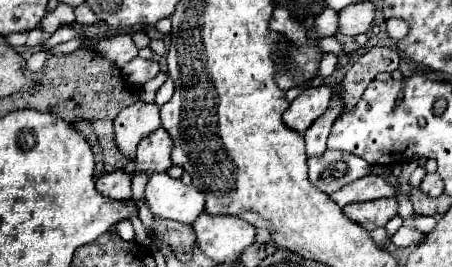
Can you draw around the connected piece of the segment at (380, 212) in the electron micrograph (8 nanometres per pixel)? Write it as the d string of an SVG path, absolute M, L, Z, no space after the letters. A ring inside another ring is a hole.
M380 198L380 200L362 202L362 204L348 204L342 208L342 212L370 232L378 226L386 226L388 220L392 220L398 214L398 200Z

